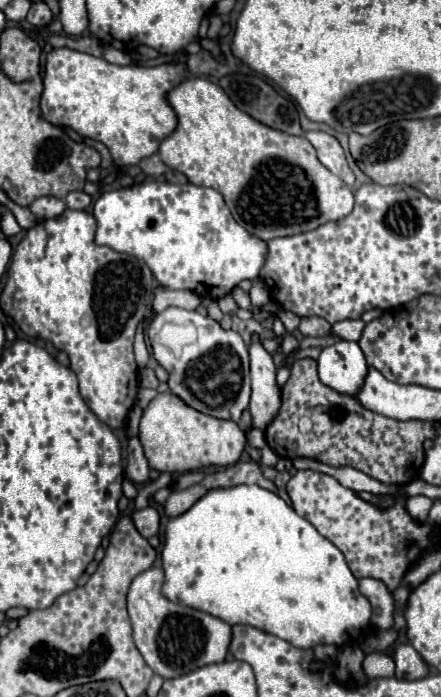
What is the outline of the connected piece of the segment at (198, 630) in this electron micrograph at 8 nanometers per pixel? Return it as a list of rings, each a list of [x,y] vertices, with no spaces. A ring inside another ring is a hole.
[[[148,568],[138,574],[128,590],[128,614],[132,622],[134,644],[144,662],[162,678],[178,678],[196,668],[224,662],[232,642],[232,626],[206,612],[170,602],[162,594],[164,570]]]

